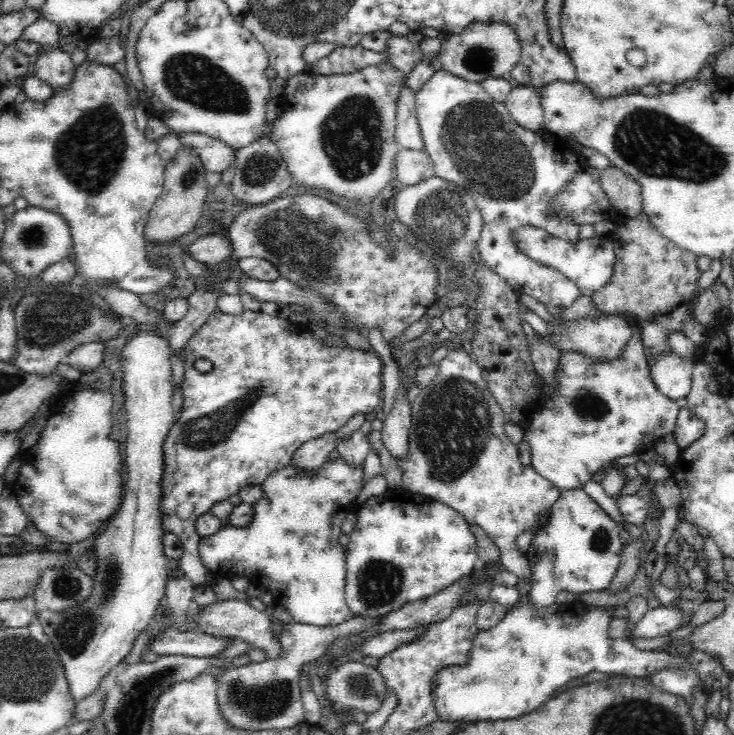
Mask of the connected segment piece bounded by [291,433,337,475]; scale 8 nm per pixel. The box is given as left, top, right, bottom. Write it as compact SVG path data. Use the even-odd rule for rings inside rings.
M326 433L318 440L310 440L304 446L296 450L296 454L291 461L291 466L296 471L313 475L326 461L330 453L336 449L337 440L334 433Z

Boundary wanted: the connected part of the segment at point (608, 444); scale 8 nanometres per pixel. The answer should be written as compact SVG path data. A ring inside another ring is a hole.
M636 342L628 348L630 360L616 360L616 368L605 368L604 361L588 356L579 350L560 350L551 394L544 399L544 412L534 418L533 424L525 430L525 442L530 446L530 466L538 476L550 481L558 490L582 489L592 475L602 470L611 460L640 455L645 449L652 449L655 443L673 432L680 410L673 400L663 396L653 385L648 373L647 358L640 358Z

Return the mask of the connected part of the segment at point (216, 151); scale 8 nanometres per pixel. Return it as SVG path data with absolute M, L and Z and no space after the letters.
M176 132L182 147L190 148L202 161L206 172L224 172L234 158L235 149L221 140L199 134L199 132Z

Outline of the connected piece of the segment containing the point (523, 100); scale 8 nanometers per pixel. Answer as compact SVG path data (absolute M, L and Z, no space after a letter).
M514 85L505 100L505 107L518 125L532 131L546 130L544 111L538 89L526 85Z

